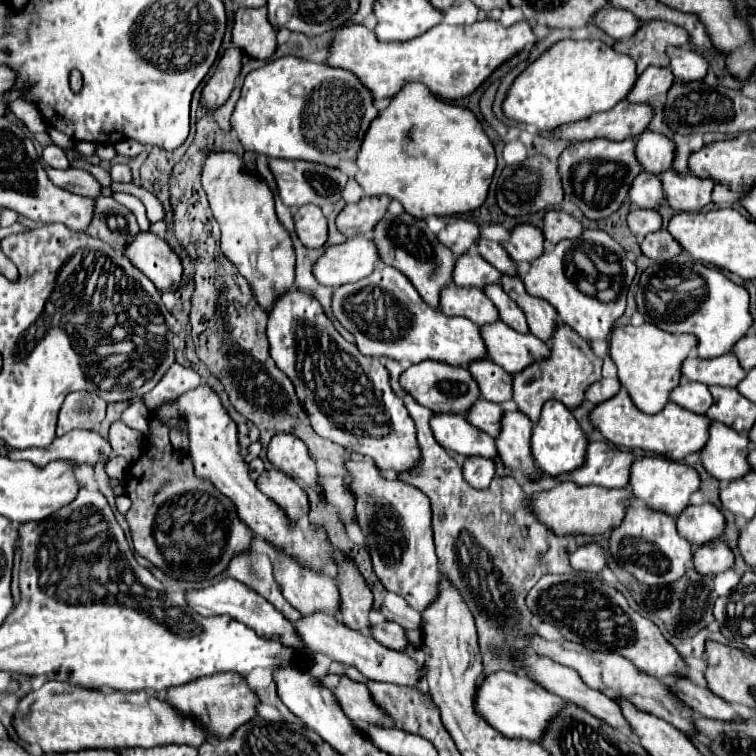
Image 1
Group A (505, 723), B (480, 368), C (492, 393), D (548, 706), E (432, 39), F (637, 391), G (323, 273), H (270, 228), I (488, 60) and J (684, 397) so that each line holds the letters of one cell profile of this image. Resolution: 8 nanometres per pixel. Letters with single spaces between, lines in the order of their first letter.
A D
B C
E I
F
G
H
J

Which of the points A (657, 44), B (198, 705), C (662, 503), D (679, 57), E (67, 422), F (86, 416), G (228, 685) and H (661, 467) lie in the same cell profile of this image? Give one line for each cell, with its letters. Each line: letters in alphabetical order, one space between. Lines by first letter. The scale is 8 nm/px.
A
B G
C H
D
E F

